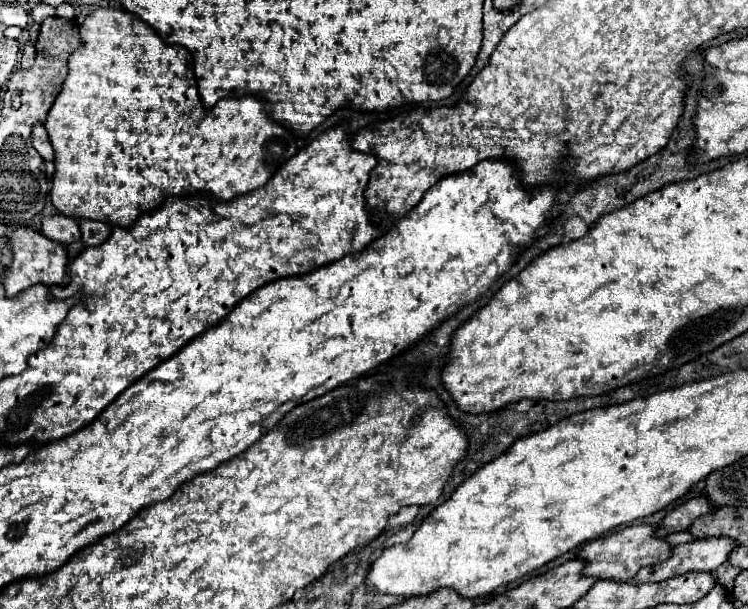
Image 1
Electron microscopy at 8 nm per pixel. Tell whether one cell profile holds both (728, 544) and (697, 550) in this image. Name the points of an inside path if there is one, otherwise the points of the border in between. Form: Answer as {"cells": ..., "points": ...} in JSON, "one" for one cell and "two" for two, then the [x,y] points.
{"cells":"one","points":[[712,549]]}

